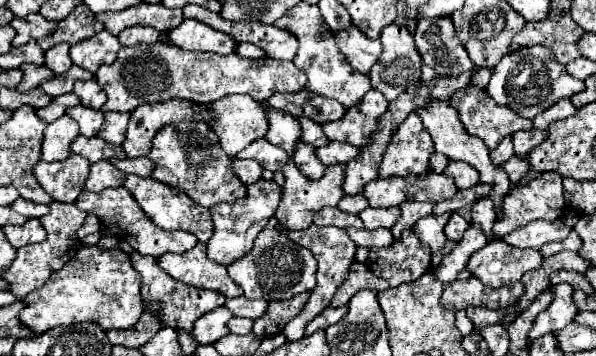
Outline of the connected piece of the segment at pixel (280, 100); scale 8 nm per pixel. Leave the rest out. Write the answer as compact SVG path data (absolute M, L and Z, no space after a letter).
M300 90L296 94L274 94L266 100L266 104L274 110L282 110L292 114L294 118L310 118L316 124L326 124L340 120L344 116L344 106L338 102L328 102L326 98L316 98L316 94L308 94L308 90Z

